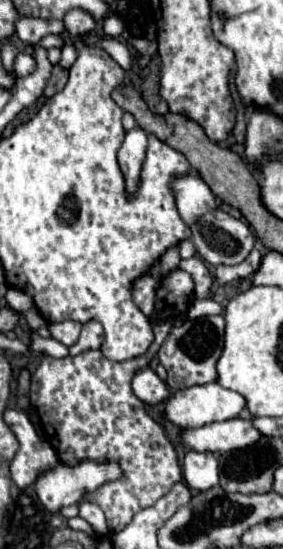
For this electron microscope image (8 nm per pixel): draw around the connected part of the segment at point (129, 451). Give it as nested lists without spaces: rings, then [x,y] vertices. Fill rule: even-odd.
[[[171,320],[157,322],[153,326],[153,344],[135,360],[111,362],[99,350],[59,360],[47,356],[31,376],[31,404],[45,416],[41,420],[47,440],[61,462],[77,466],[89,458],[93,462],[117,462],[121,466],[123,476],[119,480],[105,482],[105,486],[81,498],[83,502],[95,502],[105,512],[111,532],[123,530],[139,510],[153,506],[183,478],[175,446],[165,436],[163,426],[147,414],[145,404],[131,390],[135,372],[149,366],[169,330]]]

